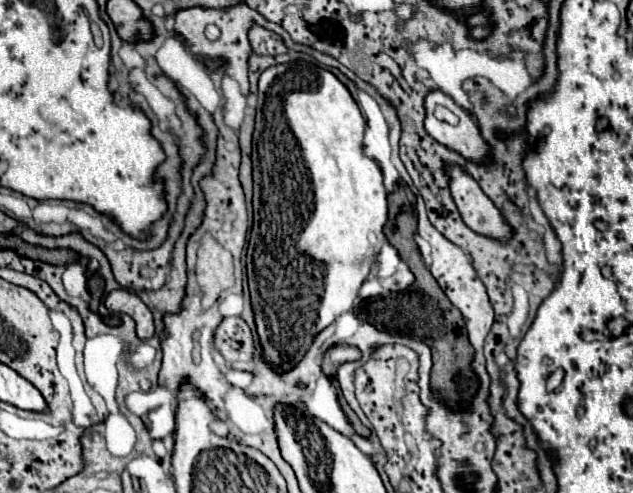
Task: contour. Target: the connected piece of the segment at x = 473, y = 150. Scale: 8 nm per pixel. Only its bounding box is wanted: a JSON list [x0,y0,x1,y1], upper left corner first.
[424,91,490,161]

